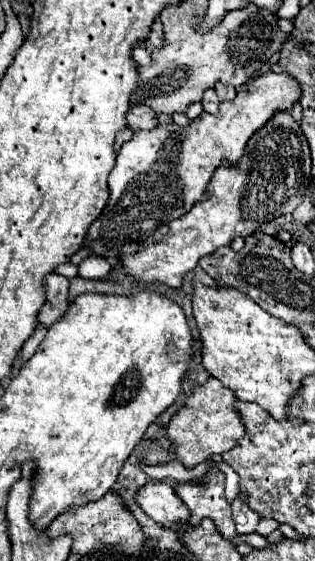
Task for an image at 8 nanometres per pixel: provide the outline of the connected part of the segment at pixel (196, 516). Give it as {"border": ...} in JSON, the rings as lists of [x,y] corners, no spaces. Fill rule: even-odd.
{"border":[[[210,469],[206,473],[206,485],[180,483],[176,485],[176,493],[192,511],[190,525],[200,525],[202,519],[210,517],[226,539],[236,537],[232,507],[224,495],[224,475],[218,469]]]}

